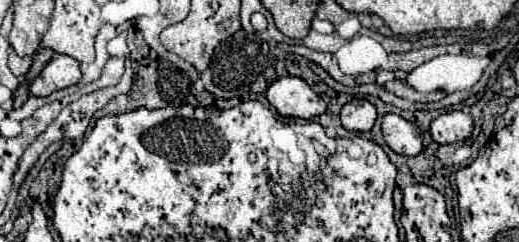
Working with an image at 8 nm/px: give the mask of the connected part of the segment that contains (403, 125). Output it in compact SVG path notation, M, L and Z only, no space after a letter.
M389 113L389 115L383 117L381 129L383 129L385 143L395 153L407 155L407 157L421 153L423 143L421 143L421 137L417 133L417 127L411 121L407 121L407 119L403 119L395 113Z

